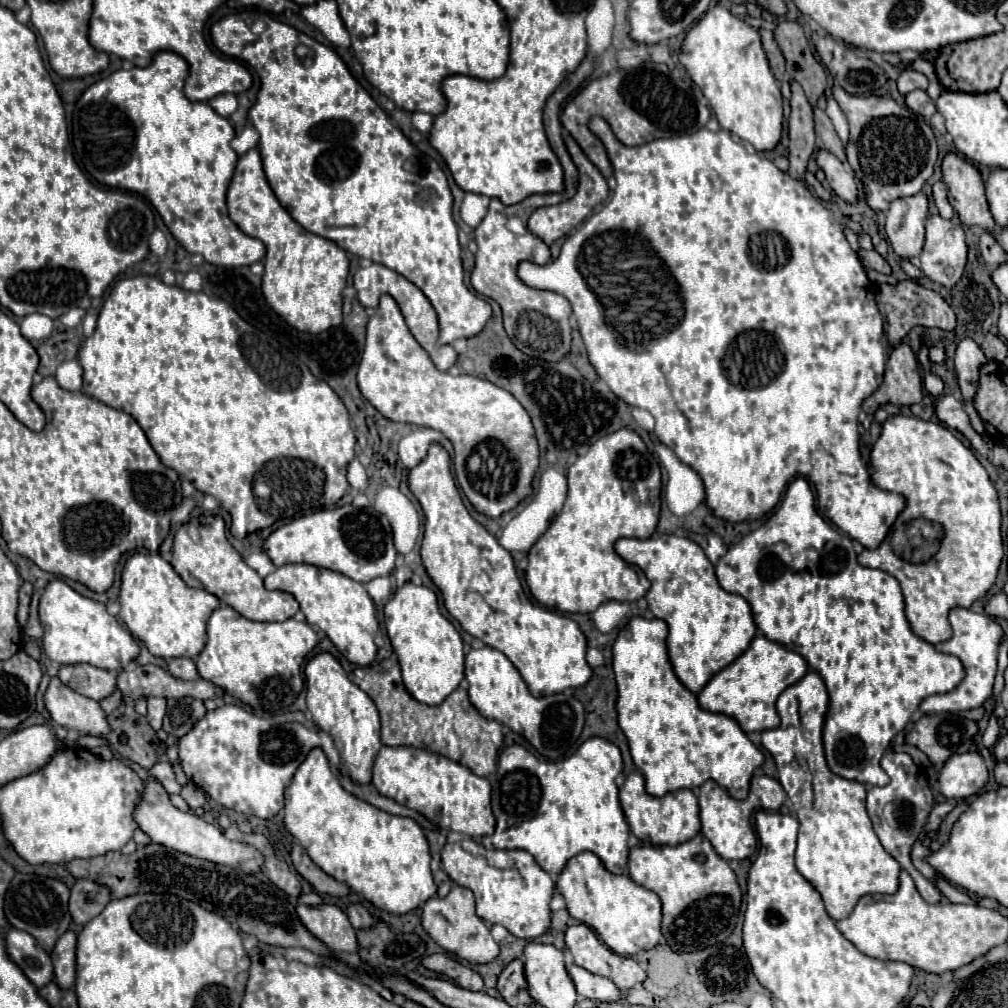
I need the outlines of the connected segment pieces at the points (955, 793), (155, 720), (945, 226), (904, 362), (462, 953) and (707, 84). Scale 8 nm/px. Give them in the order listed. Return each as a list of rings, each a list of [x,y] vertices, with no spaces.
[[[954,753],[942,767],[938,785],[946,799],[968,799],[988,781],[988,769],[980,753]]]
[[[150,697],[148,699],[148,723],[152,725],[152,729],[162,729],[162,717],[166,713],[166,699],[164,697]]]
[[[930,215],[926,219],[926,241],[920,255],[922,273],[944,287],[954,287],[964,273],[966,257],[964,229],[940,215]]]
[[[898,343],[886,363],[886,373],[882,385],[864,399],[862,409],[874,413],[880,405],[892,403],[898,407],[914,405],[922,401],[922,377],[918,371],[918,361],[908,343]]]
[[[454,885],[446,897],[430,897],[424,903],[422,927],[442,949],[458,955],[460,959],[466,959],[468,963],[492,963],[500,953],[498,943],[490,935],[490,929],[474,913],[474,895],[466,887]]]
[[[724,7],[708,9],[686,33],[678,59],[690,79],[702,89],[722,129],[752,143],[756,151],[772,151],[780,143],[784,121],[782,95],[754,27]]]

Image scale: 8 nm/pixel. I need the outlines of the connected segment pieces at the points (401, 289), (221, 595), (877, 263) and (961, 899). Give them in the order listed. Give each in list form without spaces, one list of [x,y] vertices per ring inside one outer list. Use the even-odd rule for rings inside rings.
[[[372,263],[372,265],[360,267],[356,271],[356,275],[354,275],[354,289],[357,293],[358,302],[368,308],[376,308],[381,295],[384,295],[384,293],[392,295],[396,299],[404,319],[406,319],[406,325],[408,325],[410,333],[422,345],[422,349],[430,355],[430,359],[438,367],[438,371],[448,371],[456,363],[456,359],[458,359],[456,351],[450,345],[438,345],[438,319],[436,319],[436,311],[432,309],[432,305],[426,299],[426,295],[414,283],[410,283],[406,277],[398,275],[396,271],[380,265],[380,263]]]
[[[200,515],[184,523],[174,535],[172,567],[188,587],[200,587],[216,595],[222,603],[252,621],[286,621],[298,611],[298,601],[284,591],[268,591],[260,575],[250,569],[240,553],[228,543],[224,519],[218,515]]]
[[[860,249],[858,257],[860,257],[860,261],[862,261],[864,267],[876,269],[878,273],[884,273],[884,275],[890,275],[890,265],[876,251],[864,251],[864,249]]]
[[[942,877],[936,881],[936,887],[940,889],[940,893],[942,893],[950,903],[970,903],[970,901],[976,901],[976,899],[970,897],[968,893],[952,887],[952,885],[950,885],[946,879],[942,879]]]

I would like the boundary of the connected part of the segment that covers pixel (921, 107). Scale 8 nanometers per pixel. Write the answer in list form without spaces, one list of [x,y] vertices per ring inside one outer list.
[[[922,89],[910,91],[910,93],[906,95],[906,105],[908,105],[914,113],[918,113],[918,115],[922,115],[922,117],[926,117],[926,119],[930,119],[930,117],[936,113],[934,101],[932,101],[932,99],[928,97],[928,93],[922,91]]]

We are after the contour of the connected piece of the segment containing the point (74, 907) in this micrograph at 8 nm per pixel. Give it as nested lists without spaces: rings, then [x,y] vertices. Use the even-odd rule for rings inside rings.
[[[80,879],[70,893],[70,915],[76,925],[86,925],[110,901],[110,891],[90,879]]]

